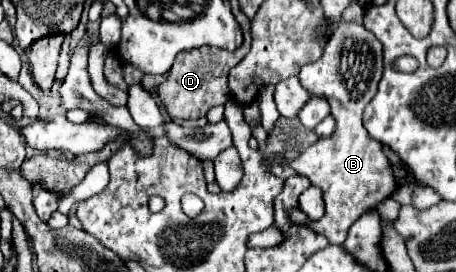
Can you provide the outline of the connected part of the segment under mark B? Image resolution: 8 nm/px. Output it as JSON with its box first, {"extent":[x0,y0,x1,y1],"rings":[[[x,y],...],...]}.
{"extent":[272,22,396,244],"rings":[[[342,22],[324,46],[322,58],[306,64],[300,70],[298,78],[312,96],[322,96],[330,102],[336,130],[330,138],[316,140],[298,158],[286,160],[275,156],[272,163],[292,166],[324,194],[326,210],[320,220],[310,220],[302,210],[290,210],[290,222],[294,226],[312,228],[314,232],[326,236],[330,244],[342,244],[358,216],[374,210],[396,190],[392,168],[382,152],[382,144],[378,140],[372,140],[372,136],[362,126],[362,110],[374,98],[378,82],[382,78],[382,44],[362,24],[348,26],[348,22]]]}

